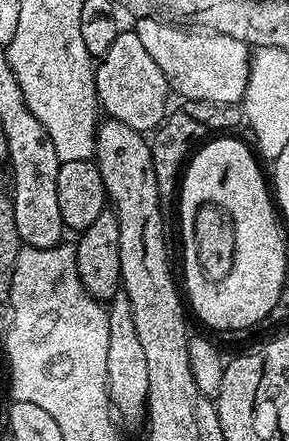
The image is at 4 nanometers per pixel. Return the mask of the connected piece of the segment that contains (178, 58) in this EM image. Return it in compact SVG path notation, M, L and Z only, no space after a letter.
M153 17L136 18L133 29L137 33L142 47L149 53L149 57L153 57L157 69L161 69L161 73L165 73L168 88L174 94L176 91L180 100L192 99L193 101L242 104L250 77L253 52L251 47L237 41L234 37L225 36L219 32L206 29L188 29L186 26L166 23Z

